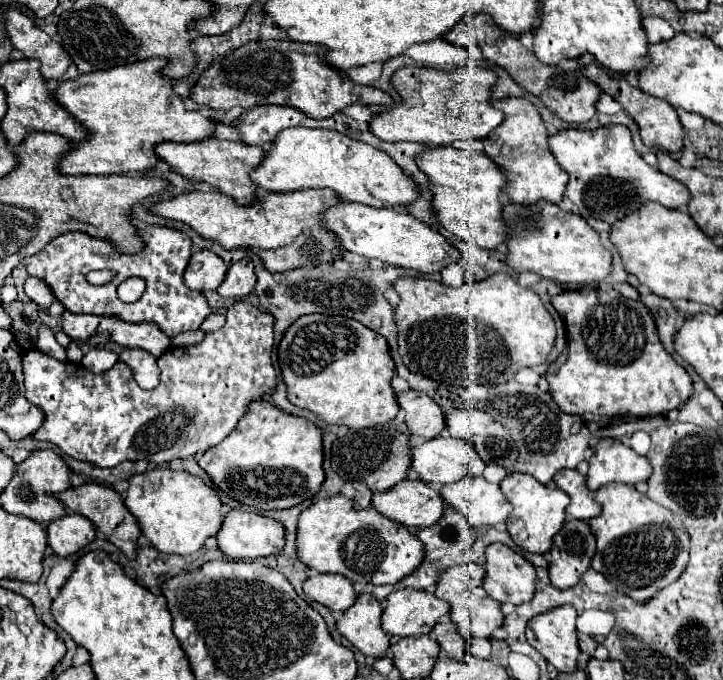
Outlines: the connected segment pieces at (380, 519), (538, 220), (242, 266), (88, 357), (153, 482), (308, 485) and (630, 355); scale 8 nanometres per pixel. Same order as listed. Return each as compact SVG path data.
M337 494L301 512L297 526L297 556L317 572L343 574L351 582L397 584L423 564L425 550L421 540L409 534L403 524L385 518L375 508L355 510L351 498Z
M509 202L505 204L505 220L511 228L511 236L507 240L507 264L515 272L529 270L559 284L597 284L611 274L611 252L579 214L563 212L555 204L523 208L521 204Z
M243 258L235 264L229 266L223 284L217 288L221 296L231 296L231 298L245 298L255 286L255 272L253 272L253 262Z
M91 348L91 350L83 356L81 364L83 364L85 368L89 368L91 372L103 372L103 370L109 370L117 360L119 360L119 356L117 356L115 352L111 352L111 350Z
M151 468L129 480L125 506L137 518L143 536L165 554L193 554L209 536L221 530L221 500L213 488L203 484L199 476L189 472L173 472L169 468Z
M257 400L235 432L223 444L217 444L201 456L199 466L223 492L245 506L255 510L293 508L313 498L325 482L323 432L307 418L287 414L271 402Z
M609 288L589 292L567 290L559 296L553 296L551 304L565 320L569 342L567 360L563 364L551 364L545 374L549 392L559 404L561 412L577 414L585 422L603 422L621 416L665 416L669 410L677 410L691 396L691 376L659 342L655 320L643 302L629 300L617 290Z

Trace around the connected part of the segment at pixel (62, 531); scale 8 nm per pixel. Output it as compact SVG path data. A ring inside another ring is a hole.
M65 514L47 526L47 542L59 558L69 558L95 540L95 526L79 514Z

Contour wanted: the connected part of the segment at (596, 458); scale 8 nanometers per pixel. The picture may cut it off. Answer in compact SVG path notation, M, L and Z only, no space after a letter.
M601 438L589 458L587 486L591 492L611 482L637 484L653 474L651 462L615 438Z

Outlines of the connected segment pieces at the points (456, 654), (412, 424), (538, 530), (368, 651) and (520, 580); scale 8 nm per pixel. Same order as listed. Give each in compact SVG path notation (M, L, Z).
M443 620L443 622L437 622L435 628L431 630L431 636L439 642L441 650L455 658L455 660L463 660L465 654L467 654L467 640L461 636L459 632L459 626L451 620Z
M407 390L397 394L399 406L407 412L407 426L413 436L423 440L433 440L445 430L445 416L441 408L423 392Z
M519 472L509 474L501 482L501 492L513 504L511 518L507 520L507 530L511 534L511 540L525 552L547 554L551 550L553 536L565 524L565 508L569 504L569 496L559 488L549 488L545 484L539 484L533 476L519 474Z
M361 594L357 602L337 620L337 630L361 654L383 658L389 650L389 636L381 628L383 608L371 594Z
M491 544L485 552L487 562L485 562L485 592L497 600L499 604L511 602L515 606L531 602L535 596L535 588L537 588L537 572L535 566L531 562L527 562L521 554L517 554L515 550L511 550L505 544Z

